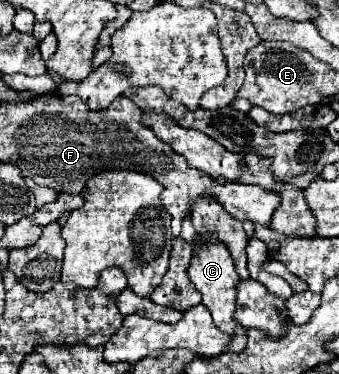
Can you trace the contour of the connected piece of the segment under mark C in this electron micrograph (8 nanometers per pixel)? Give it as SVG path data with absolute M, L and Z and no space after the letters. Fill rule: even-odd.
M202 231L194 243L194 257L188 267L188 277L194 283L194 287L202 293L202 303L212 313L212 319L216 327L228 335L232 335L232 341L228 345L228 351L242 351L246 347L246 329L238 325L232 315L236 309L236 285L240 281L234 261L230 257L230 251L224 243L220 243L218 235L214 231Z

